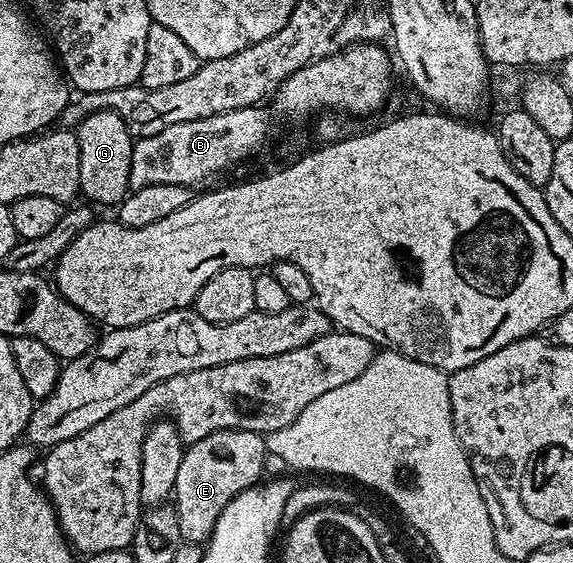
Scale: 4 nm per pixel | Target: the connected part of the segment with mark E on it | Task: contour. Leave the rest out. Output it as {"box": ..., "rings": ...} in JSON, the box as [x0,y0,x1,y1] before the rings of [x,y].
{"box":[172,429,266,545],"rings":[[[215,429],[214,433],[204,435],[204,439],[191,441],[185,446],[172,494],[183,541],[202,545],[210,540],[216,519],[220,519],[220,511],[224,511],[240,491],[251,489],[263,480],[266,455],[263,434],[239,429]]]}

